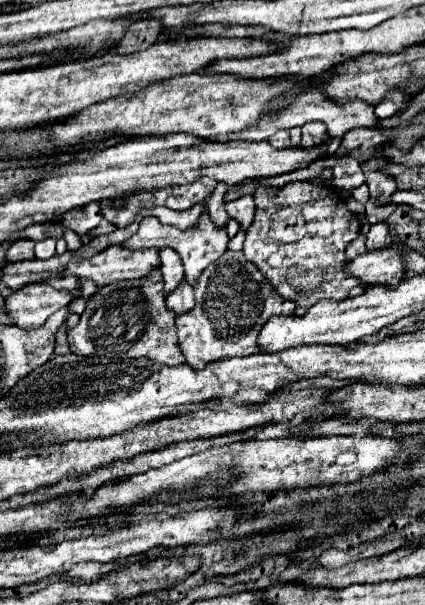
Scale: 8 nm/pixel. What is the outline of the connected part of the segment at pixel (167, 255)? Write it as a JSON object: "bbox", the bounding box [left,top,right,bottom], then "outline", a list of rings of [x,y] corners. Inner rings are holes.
{"bbox":[160,247,184,295],"outline":[[[164,247],[160,249],[160,259],[162,259],[162,277],[164,277],[164,295],[170,295],[180,281],[184,279],[184,267],[180,263],[180,257],[176,255],[176,251]]]}

